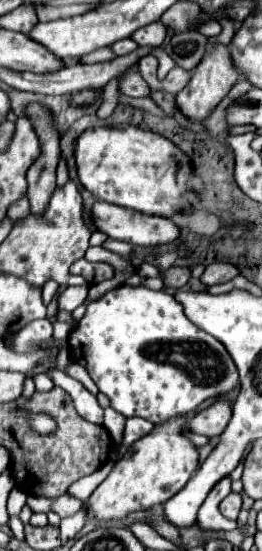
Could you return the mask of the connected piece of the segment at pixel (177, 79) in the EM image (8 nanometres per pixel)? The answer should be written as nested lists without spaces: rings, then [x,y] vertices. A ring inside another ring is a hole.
[[[173,67],[165,79],[157,79],[157,77],[149,77],[147,85],[151,89],[151,93],[155,91],[165,91],[165,93],[177,93],[185,87],[185,83],[189,81],[189,71],[181,69],[181,67]]]

